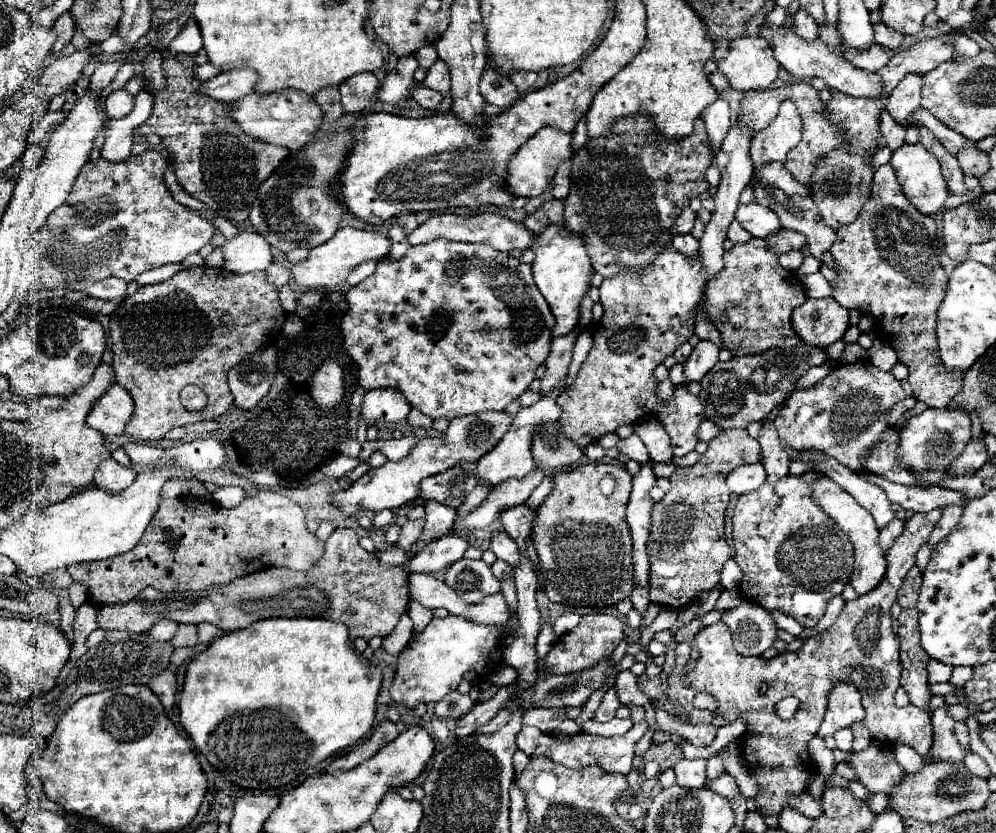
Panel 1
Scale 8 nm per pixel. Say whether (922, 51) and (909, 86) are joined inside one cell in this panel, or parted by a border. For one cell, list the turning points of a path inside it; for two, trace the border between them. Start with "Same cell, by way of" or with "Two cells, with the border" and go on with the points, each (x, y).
Two cells, with the border (885, 99), (889, 97), (889, 94), (894, 91), (904, 77), (911, 74), (922, 76)

